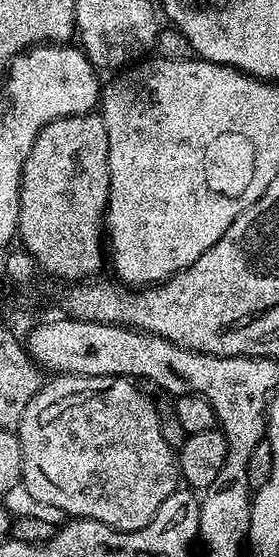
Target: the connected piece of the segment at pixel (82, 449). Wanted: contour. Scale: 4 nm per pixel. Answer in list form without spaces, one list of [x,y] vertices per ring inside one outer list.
[[[57,374],[27,402],[16,433],[23,446],[21,484],[37,504],[58,508],[69,518],[94,520],[120,532],[134,532],[155,518],[159,506],[179,488],[174,449],[163,442],[158,409],[124,376]]]

